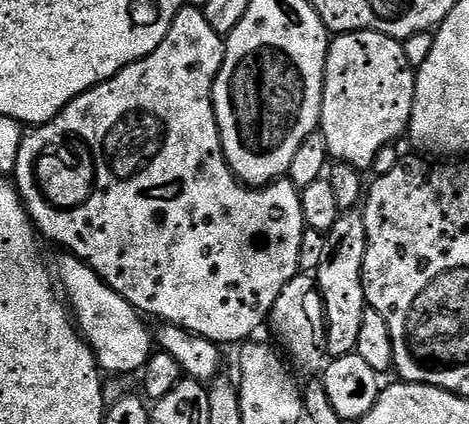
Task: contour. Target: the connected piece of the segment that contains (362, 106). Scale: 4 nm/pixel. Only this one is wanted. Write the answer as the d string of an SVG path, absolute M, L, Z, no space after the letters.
M370 29L343 33L330 40L319 126L330 158L365 171L384 145L391 144L396 137L406 136L417 79L414 70L409 70L405 48L394 37Z

